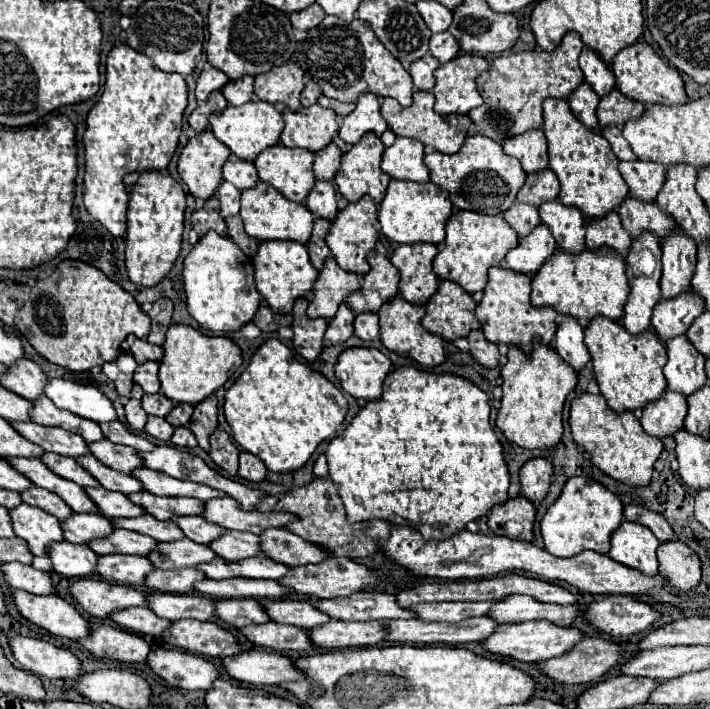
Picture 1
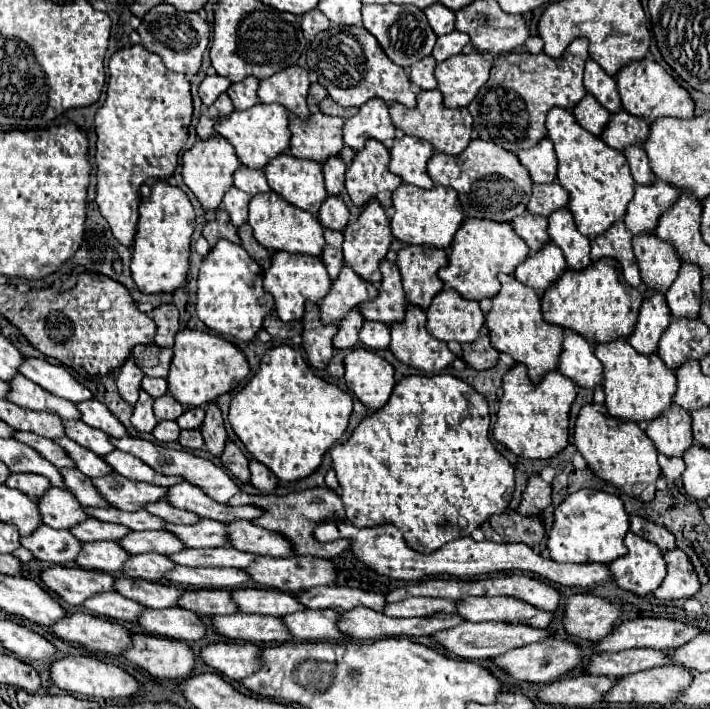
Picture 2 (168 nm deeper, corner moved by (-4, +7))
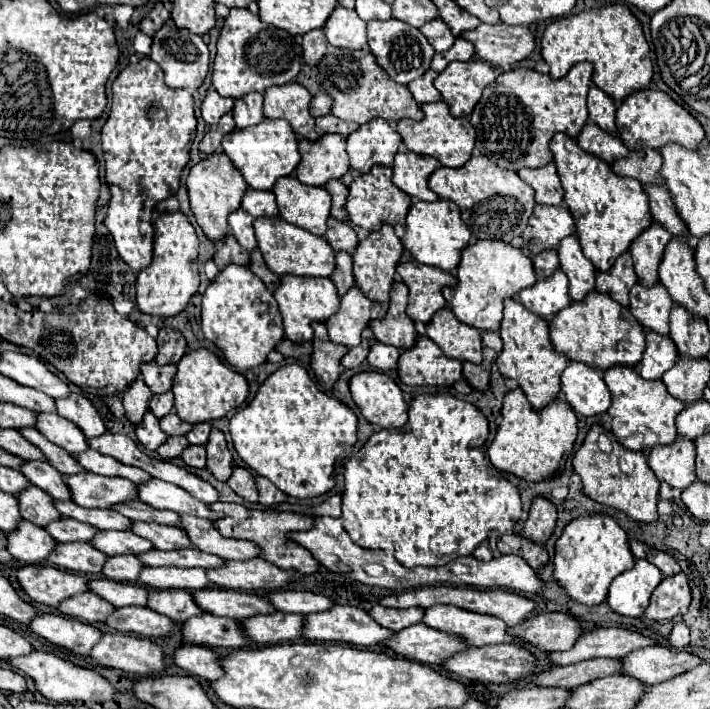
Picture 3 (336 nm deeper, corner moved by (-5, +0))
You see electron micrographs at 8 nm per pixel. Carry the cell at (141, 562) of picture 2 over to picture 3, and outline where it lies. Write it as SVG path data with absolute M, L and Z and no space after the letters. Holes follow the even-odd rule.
M112 556L102 574L116 582L136 582L142 570L144 564L136 556Z

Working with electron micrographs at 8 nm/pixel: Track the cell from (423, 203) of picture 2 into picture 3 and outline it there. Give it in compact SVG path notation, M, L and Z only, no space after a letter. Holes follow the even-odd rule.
M440 198L436 202L414 202L410 206L408 216L406 216L406 232L402 236L402 244L406 250L412 252L412 256L418 262L438 266L450 272L458 266L460 252L468 244L468 240L470 240L470 230L462 222L460 210L458 206L454 206L454 202Z

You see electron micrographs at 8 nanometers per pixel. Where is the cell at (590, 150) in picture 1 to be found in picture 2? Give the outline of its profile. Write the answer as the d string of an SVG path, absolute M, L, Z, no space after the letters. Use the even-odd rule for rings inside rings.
M555 107L549 111L547 133L557 151L557 181L563 189L569 191L569 211L573 213L579 233L589 239L605 233L605 229L609 229L613 221L623 219L625 209L633 199L635 181L629 173L625 155L609 149L609 145L601 141L601 137L585 131L567 109Z

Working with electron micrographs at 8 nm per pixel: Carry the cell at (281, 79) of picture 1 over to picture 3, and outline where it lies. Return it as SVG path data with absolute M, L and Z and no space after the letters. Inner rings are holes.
M298 82L268 88L264 92L264 116L284 118L290 122L290 126L300 138L316 140L318 132L314 126L314 118L308 110L310 100L312 94Z

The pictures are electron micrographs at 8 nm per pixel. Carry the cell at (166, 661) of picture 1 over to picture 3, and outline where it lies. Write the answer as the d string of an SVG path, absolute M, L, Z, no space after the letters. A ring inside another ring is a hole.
M104 634L90 656L102 666L136 676L160 676L166 672L164 650L148 638L136 638L132 634Z

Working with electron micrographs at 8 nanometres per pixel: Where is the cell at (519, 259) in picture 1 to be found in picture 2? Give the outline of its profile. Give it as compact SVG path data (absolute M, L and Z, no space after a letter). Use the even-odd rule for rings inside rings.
M549 243L541 251L531 253L527 261L515 269L515 279L529 285L537 293L545 293L553 283L557 283L565 269L567 265L561 249L555 243Z

